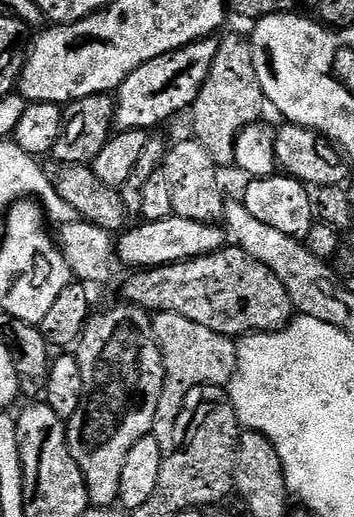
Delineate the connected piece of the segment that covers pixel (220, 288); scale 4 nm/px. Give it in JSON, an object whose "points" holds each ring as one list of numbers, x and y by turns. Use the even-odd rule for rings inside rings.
{"points":[[224,248,168,266,142,269,126,284,124,301,150,312,175,312,234,340,247,334,284,330,295,317,287,288,283,288,279,276,275,276,267,264,255,260,255,256,245,250,232,249]]}

